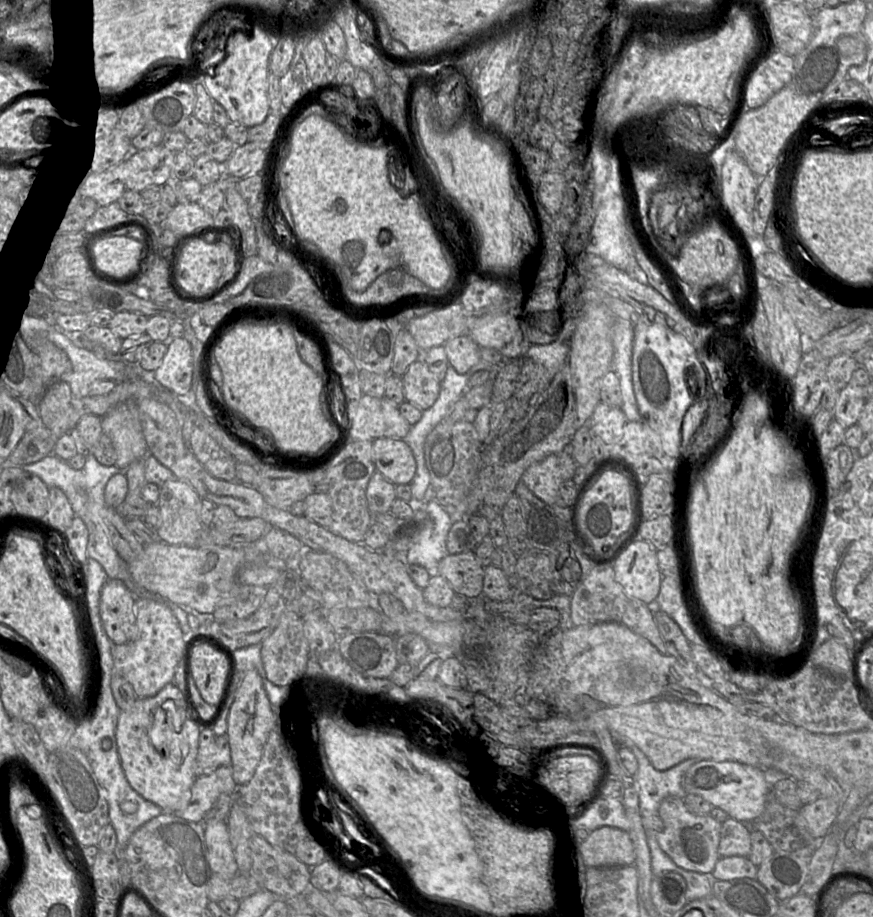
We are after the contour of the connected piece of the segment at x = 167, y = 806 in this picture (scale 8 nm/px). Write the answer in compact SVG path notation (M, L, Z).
M173 683L155 696L138 698L129 709L123 709L118 716L115 740L130 786L163 811L185 807L197 778L196 757L201 730L189 717L183 694Z

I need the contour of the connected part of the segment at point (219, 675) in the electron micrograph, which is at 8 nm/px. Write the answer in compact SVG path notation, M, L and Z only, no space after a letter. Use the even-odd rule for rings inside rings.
M196 644L188 656L188 681L192 679L201 698L214 705L224 685L227 662L225 656L208 644Z

